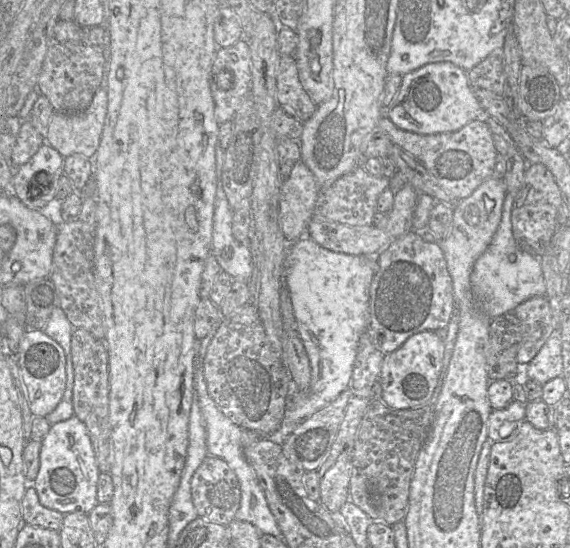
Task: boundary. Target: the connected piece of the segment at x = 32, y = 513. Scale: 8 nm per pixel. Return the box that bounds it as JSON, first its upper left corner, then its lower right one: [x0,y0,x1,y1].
[21,487,64,531]

